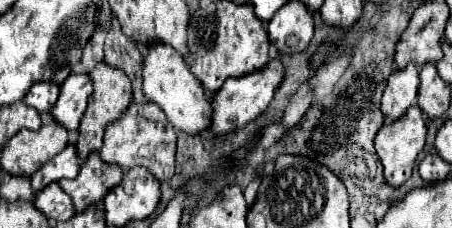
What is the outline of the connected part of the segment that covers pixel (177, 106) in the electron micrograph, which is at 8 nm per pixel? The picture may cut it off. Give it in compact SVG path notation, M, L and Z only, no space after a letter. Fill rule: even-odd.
M149 43L143 59L143 93L151 103L157 103L175 129L185 133L201 133L211 125L211 101L205 95L203 85L189 71L185 59L165 43Z

